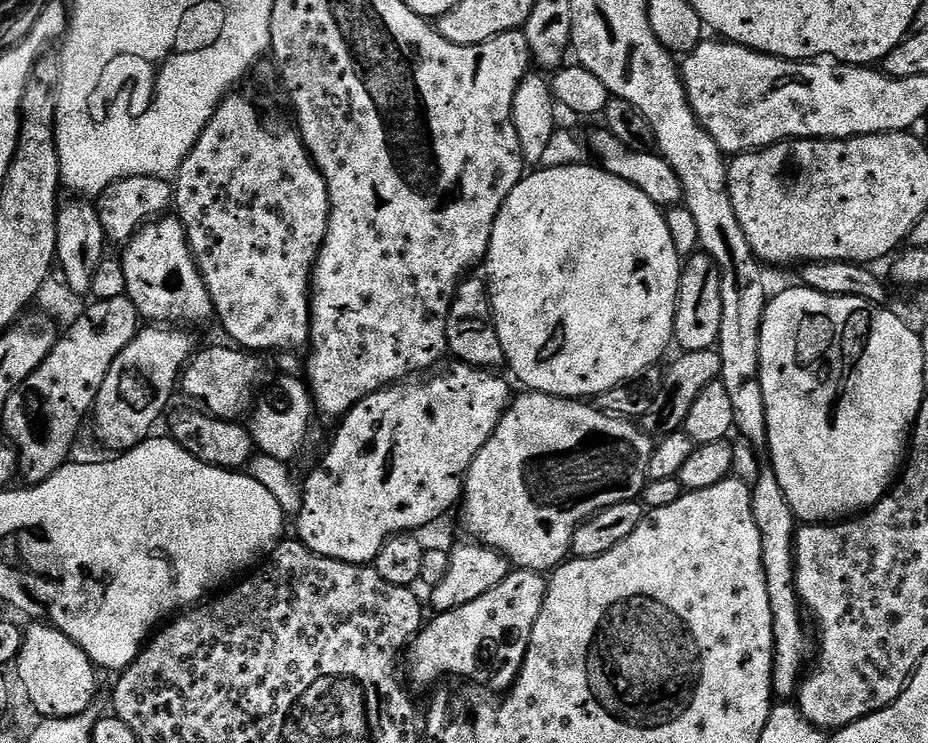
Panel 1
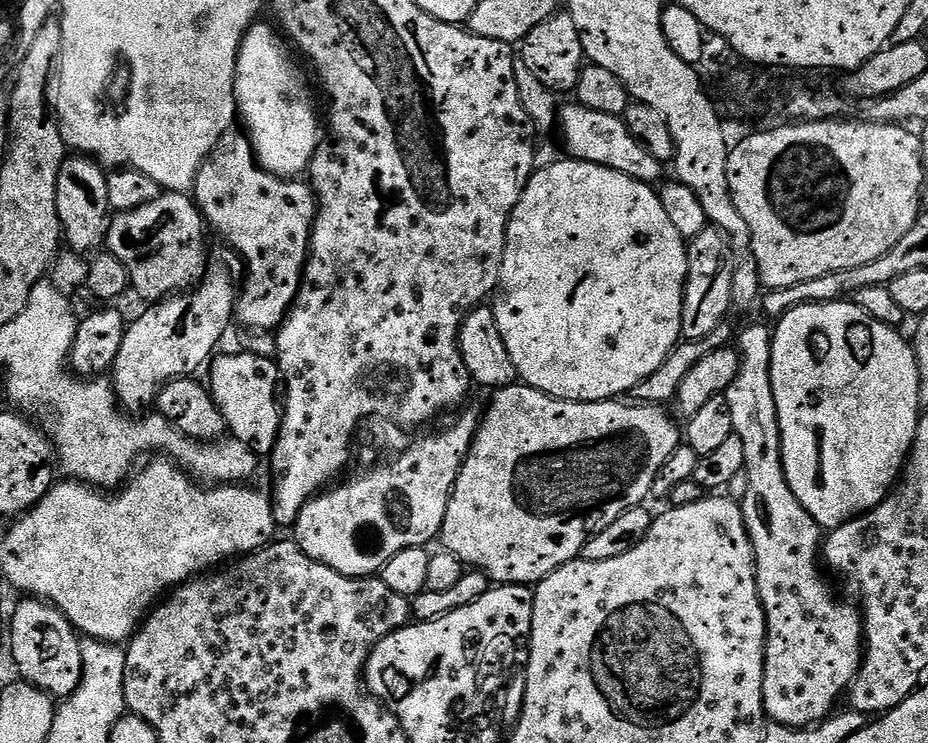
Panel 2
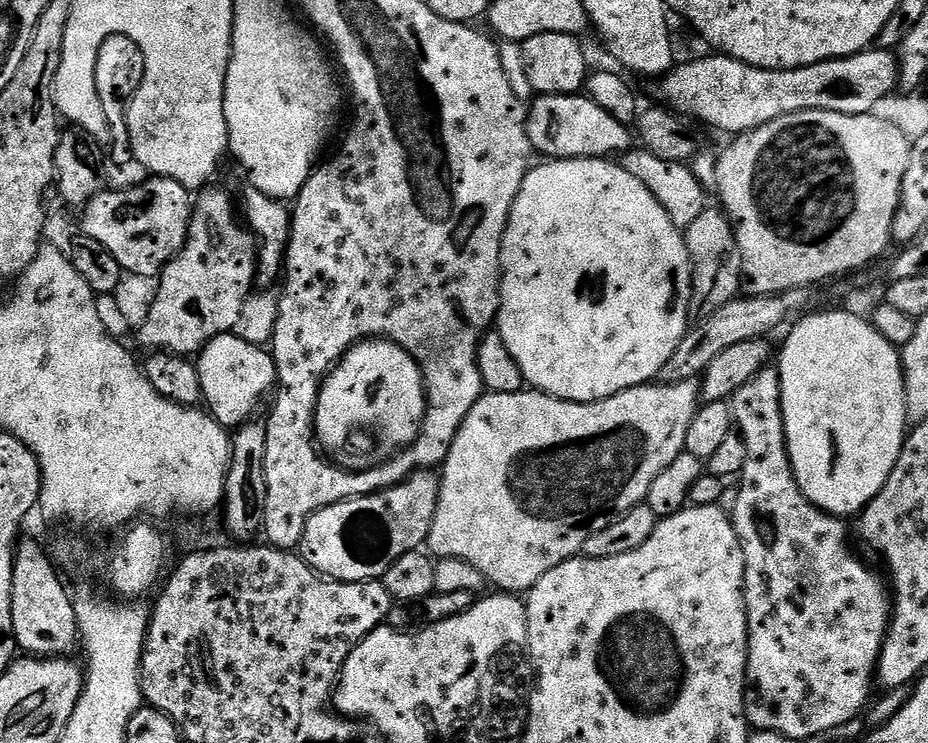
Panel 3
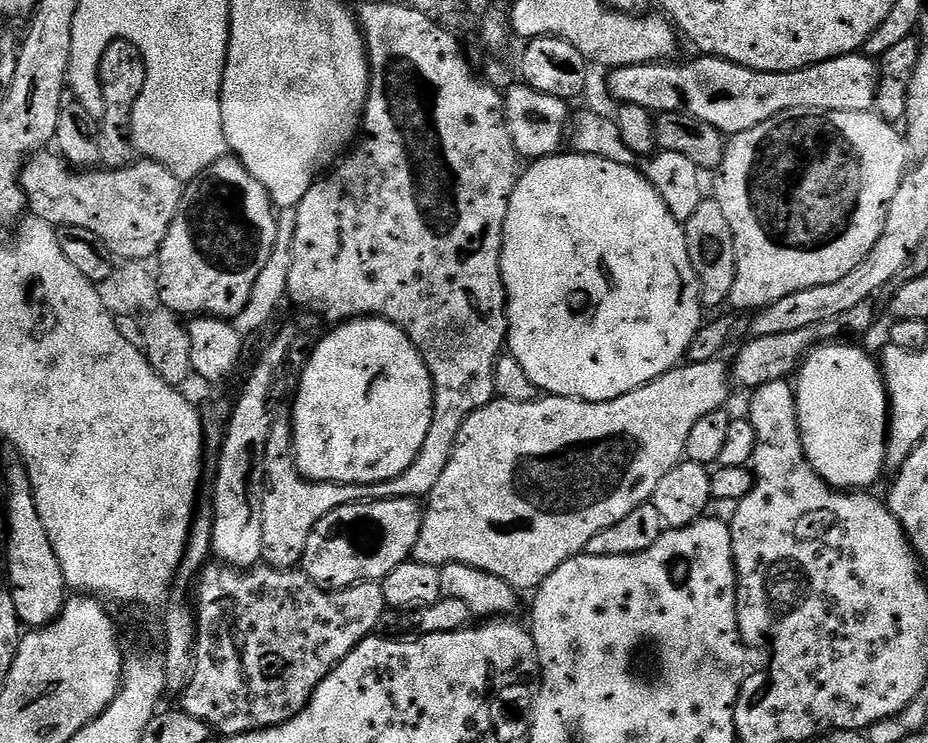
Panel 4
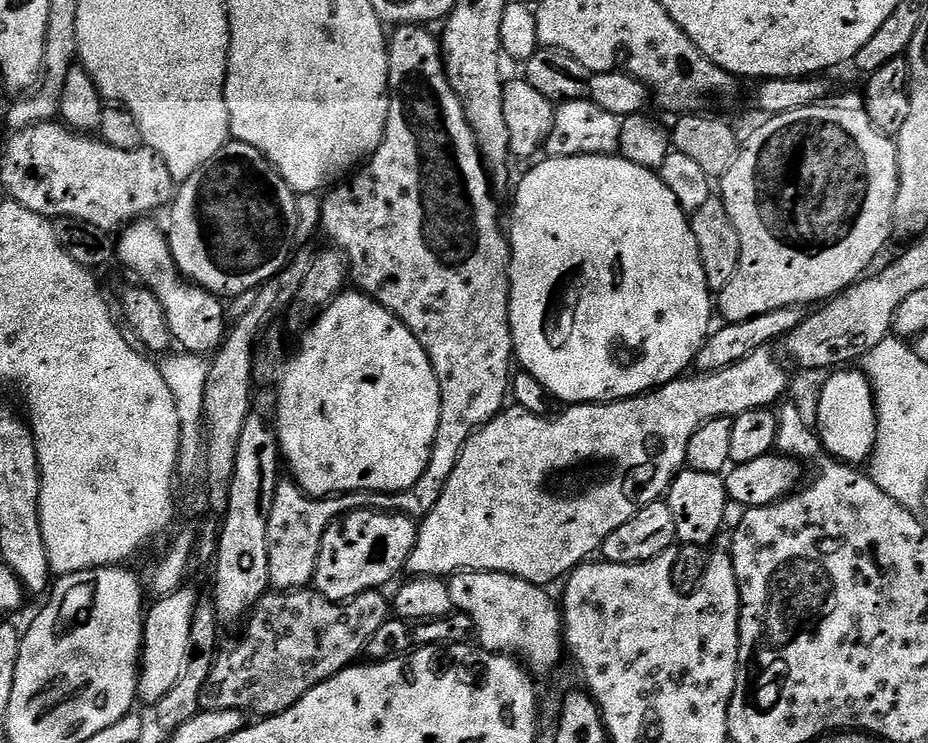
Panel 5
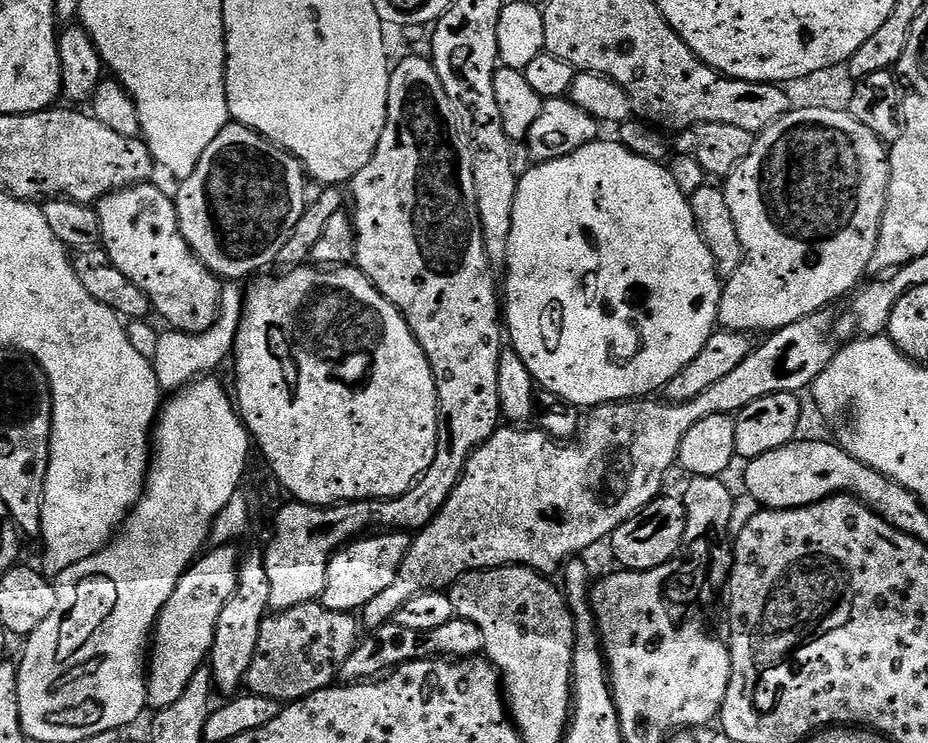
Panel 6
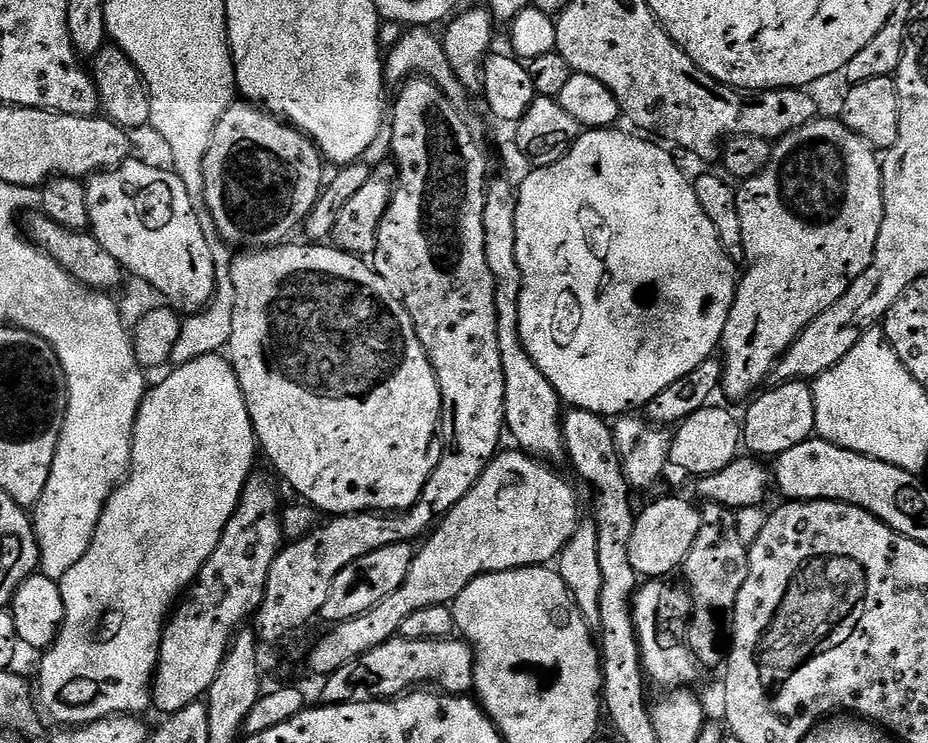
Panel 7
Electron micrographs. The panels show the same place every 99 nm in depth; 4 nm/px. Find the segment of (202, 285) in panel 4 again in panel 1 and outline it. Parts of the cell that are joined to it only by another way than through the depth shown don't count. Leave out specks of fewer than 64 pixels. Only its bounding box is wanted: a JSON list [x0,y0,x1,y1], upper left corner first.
[90,326,194,453]

